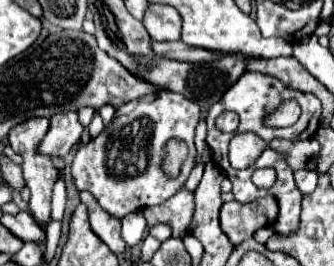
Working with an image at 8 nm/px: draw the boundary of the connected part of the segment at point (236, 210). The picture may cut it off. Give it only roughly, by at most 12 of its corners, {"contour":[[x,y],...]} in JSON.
{"contour":[[269,197],[223,203],[219,221],[233,245],[277,221]]}

